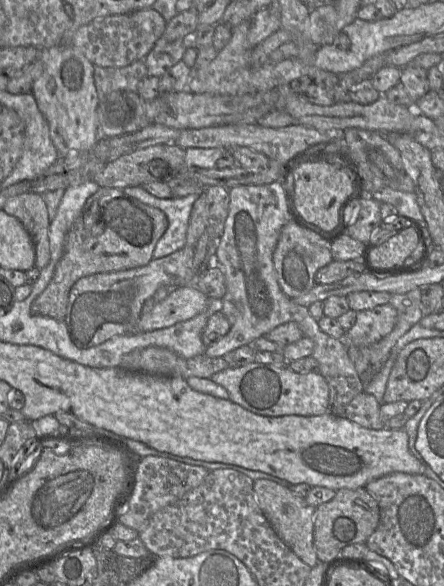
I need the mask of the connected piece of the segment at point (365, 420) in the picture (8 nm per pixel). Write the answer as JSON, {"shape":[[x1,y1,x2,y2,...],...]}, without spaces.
{"shape":[[364,391,347,405,344,417,367,429,380,430,385,427,385,422,381,419,380,403]]}

